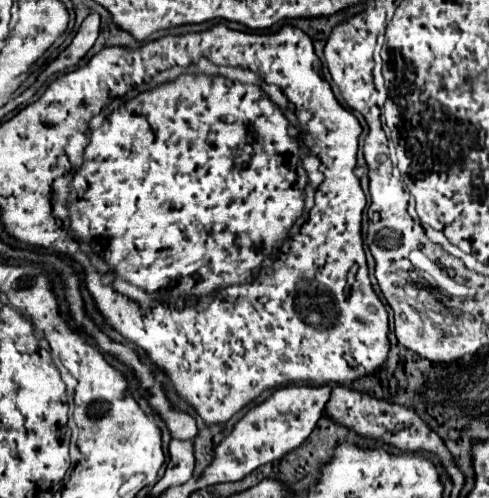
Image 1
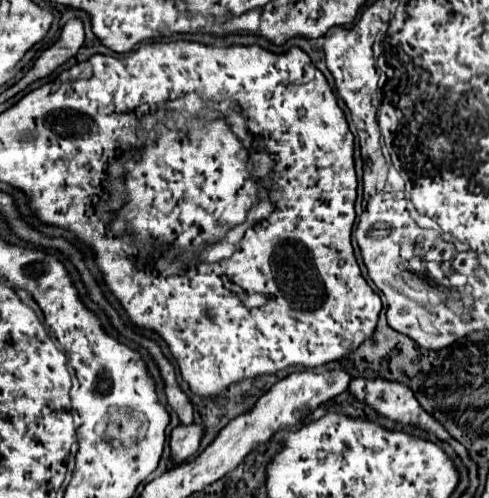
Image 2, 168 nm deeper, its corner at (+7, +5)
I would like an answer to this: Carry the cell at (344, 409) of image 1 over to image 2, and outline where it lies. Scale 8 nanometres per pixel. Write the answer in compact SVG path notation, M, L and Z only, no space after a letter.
M359 377L359 379L353 379L353 383L349 385L349 391L351 391L359 401L367 403L369 407L373 407L375 411L383 413L383 415L385 415L387 419L391 419L391 421L405 423L405 425L411 423L411 425L417 425L417 427L421 427L421 429L425 429L425 431L431 431L431 433L435 433L441 441L447 441L451 447L457 443L457 441L445 431L445 427L441 427L441 423L437 423L437 419L433 419L433 417L417 403L413 391L411 391L407 385L403 385L403 383L387 381L387 379L381 379L381 377L377 377L377 379L363 379L363 377Z

